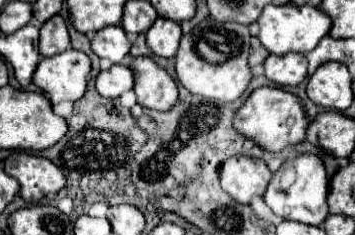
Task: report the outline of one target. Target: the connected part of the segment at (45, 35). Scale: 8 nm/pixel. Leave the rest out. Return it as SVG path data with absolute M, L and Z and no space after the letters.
M53 16L53 20L47 20L41 26L41 36L39 36L39 54L43 58L65 52L67 48L71 48L71 40L69 40L69 32L67 32L67 24L61 16Z

